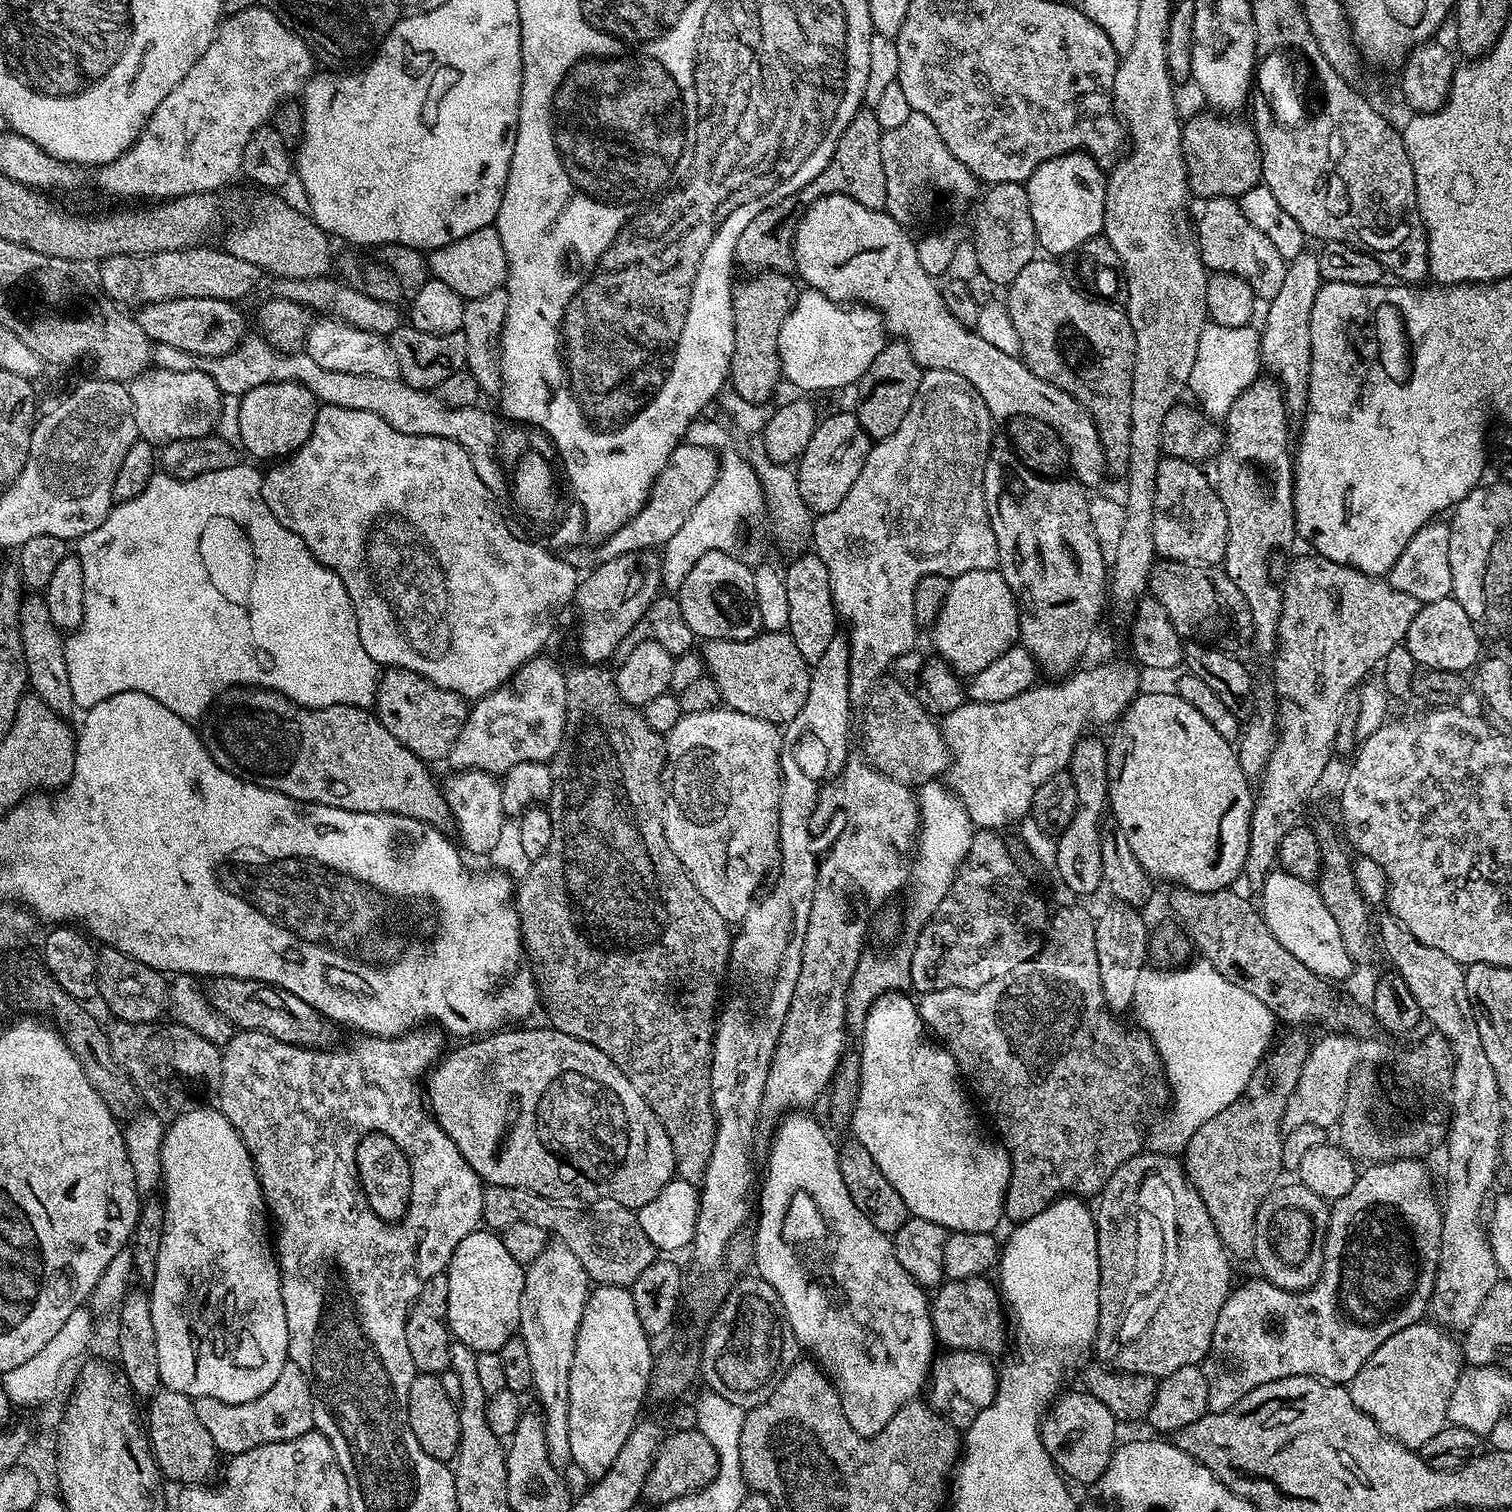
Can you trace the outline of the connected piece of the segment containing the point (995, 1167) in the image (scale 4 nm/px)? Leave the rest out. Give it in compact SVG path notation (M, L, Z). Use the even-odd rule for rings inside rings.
M886 992L870 1006L858 1049L860 1089L851 1135L866 1146L912 1216L938 1222L949 1233L995 1233L1004 1216L1012 1163L995 1135L984 1136L955 1058L939 1043L927 1044L924 1036L917 1001L908 994Z

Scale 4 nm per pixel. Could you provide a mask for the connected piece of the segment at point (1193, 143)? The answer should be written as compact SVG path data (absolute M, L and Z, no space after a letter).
M1207 111L1189 120L1187 117L1182 124L1182 154L1186 162L1189 193L1193 197L1200 196L1201 201L1219 196L1238 198L1262 180L1262 158L1256 129L1251 123L1232 120L1236 118L1231 115Z

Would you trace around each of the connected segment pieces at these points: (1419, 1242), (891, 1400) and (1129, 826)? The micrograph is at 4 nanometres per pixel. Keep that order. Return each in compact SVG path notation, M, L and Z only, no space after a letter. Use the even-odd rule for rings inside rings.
M1397 1158L1394 1160L1381 1160L1367 1165L1368 1168L1359 1173L1354 1182L1350 1194L1346 1198L1338 1198L1331 1205L1328 1214L1328 1229L1324 1239L1324 1261L1322 1262L1322 1274L1316 1279L1315 1284L1307 1292L1287 1292L1278 1286L1274 1286L1269 1280L1257 1278L1248 1280L1241 1288L1235 1287L1229 1291L1226 1302L1220 1308L1218 1322L1214 1326L1214 1334L1210 1342L1208 1355L1202 1361L1206 1386L1210 1390L1208 1410L1210 1412L1225 1412L1230 1410L1250 1390L1262 1386L1266 1382L1274 1382L1278 1378L1290 1378L1291 1376L1316 1376L1320 1380L1326 1380L1330 1384L1347 1385L1362 1370L1366 1358L1386 1342L1398 1330L1406 1330L1406 1326L1421 1323L1425 1319L1432 1303L1432 1291L1434 1290L1434 1278L1438 1270L1438 1254L1440 1253L1440 1239L1442 1238L1441 1215L1442 1208L1432 1197L1432 1180L1428 1177L1428 1168L1425 1161L1420 1158Z
M797 1110L791 1114L785 1115L783 1119L775 1125L776 1137L772 1140L772 1149L768 1152L768 1169L762 1172L762 1183L758 1188L758 1216L760 1212L760 1221L756 1224L756 1268L755 1271L758 1273L760 1279L765 1280L770 1286L774 1286L774 1290L778 1294L778 1298L782 1302L784 1307L784 1313L786 1318L790 1322L790 1330L794 1330L794 1338L796 1339L797 1345L801 1349L804 1348L809 1357L815 1363L819 1364L821 1368L824 1369L827 1377L831 1380L832 1385L836 1387L836 1393L840 1395L840 1401L842 1402L842 1410L846 1414L846 1422L850 1422L850 1426L854 1426L854 1430L858 1434L863 1436L877 1436L879 1432L884 1429L886 1422L890 1422L890 1418L894 1418L894 1414L898 1414L898 1410L904 1404L907 1404L909 1400L917 1399L921 1395L920 1387L927 1385L930 1380L930 1369L934 1363L934 1355L932 1356L932 1351L938 1348L938 1341L936 1339L935 1332L932 1331L932 1313L930 1311L930 1296L925 1289L921 1288L920 1283L914 1279L910 1274L906 1274L906 1270L902 1270L902 1262L898 1262L896 1257L896 1252L892 1248L892 1240L890 1239L889 1233L878 1230L878 1226L874 1226L874 1222L870 1222L870 1218L866 1218L866 1214L862 1214L862 1210L858 1210L858 1206L854 1206L854 1198L850 1198L850 1194L846 1190L846 1182L842 1182L842 1170L838 1170L838 1158L840 1153L838 1151L837 1145L834 1143L832 1145L832 1140L828 1137L828 1132L815 1120L814 1117L808 1116L812 1114L805 1114L803 1111Z
M1141 691L1136 699L1128 705L1124 715L1120 717L1115 725L1112 740L1107 741L1108 745L1108 808L1111 819L1115 820L1122 834L1126 834L1126 842L1130 842L1130 850L1134 850L1134 858L1148 871L1149 876L1157 881L1169 880L1169 885L1189 888L1195 892L1217 892L1223 888L1232 888L1235 880L1241 879L1248 853L1250 842L1250 818L1252 817L1252 801L1254 799L1254 788L1248 784L1250 777L1244 773L1240 765L1240 757L1237 749L1190 702L1186 702L1175 691L1168 692L1147 692Z

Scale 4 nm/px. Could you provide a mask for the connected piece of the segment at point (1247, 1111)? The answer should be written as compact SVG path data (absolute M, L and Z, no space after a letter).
M1288 1030L1273 1043L1243 1094L1230 1102L1226 1110L1202 1122L1182 1153L1184 1173L1198 1190L1198 1198L1202 1198L1214 1222L1218 1238L1233 1257L1251 1257L1255 1253L1256 1215L1262 1202L1277 1187L1280 1172L1285 1171L1282 1162L1284 1115L1310 1051L1310 1040L1300 1032L1303 1031Z

